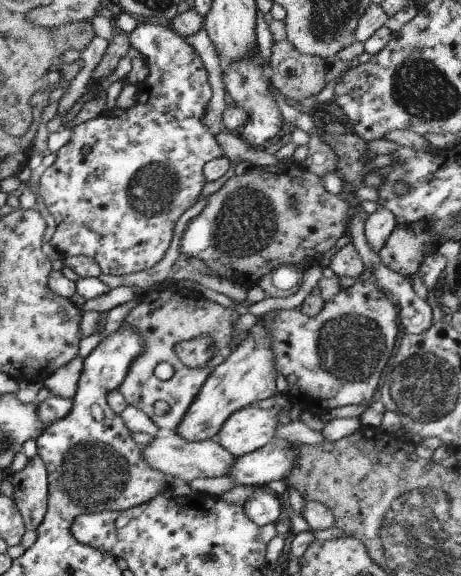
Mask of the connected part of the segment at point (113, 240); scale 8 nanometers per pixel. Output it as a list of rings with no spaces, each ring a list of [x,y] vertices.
[[[139,20],[135,29],[128,34],[128,41],[131,48],[141,54],[141,58],[148,68],[147,76],[140,83],[135,84],[137,88],[135,104],[125,110],[118,109],[115,106],[111,110],[103,111],[94,118],[71,128],[69,140],[54,153],[53,164],[49,168],[41,170],[38,179],[39,194],[55,222],[55,230],[53,230],[48,243],[65,258],[75,255],[92,258],[99,265],[101,273],[111,274],[111,276],[128,275],[144,271],[161,260],[165,250],[167,250],[167,246],[169,246],[169,242],[171,242],[175,221],[187,208],[195,204],[203,184],[207,181],[202,173],[203,165],[207,161],[223,156],[215,137],[201,124],[205,106],[207,106],[207,102],[211,98],[211,88],[209,83],[207,83],[207,72],[195,50],[185,42],[181,35],[166,27],[166,23],[161,21]]]

